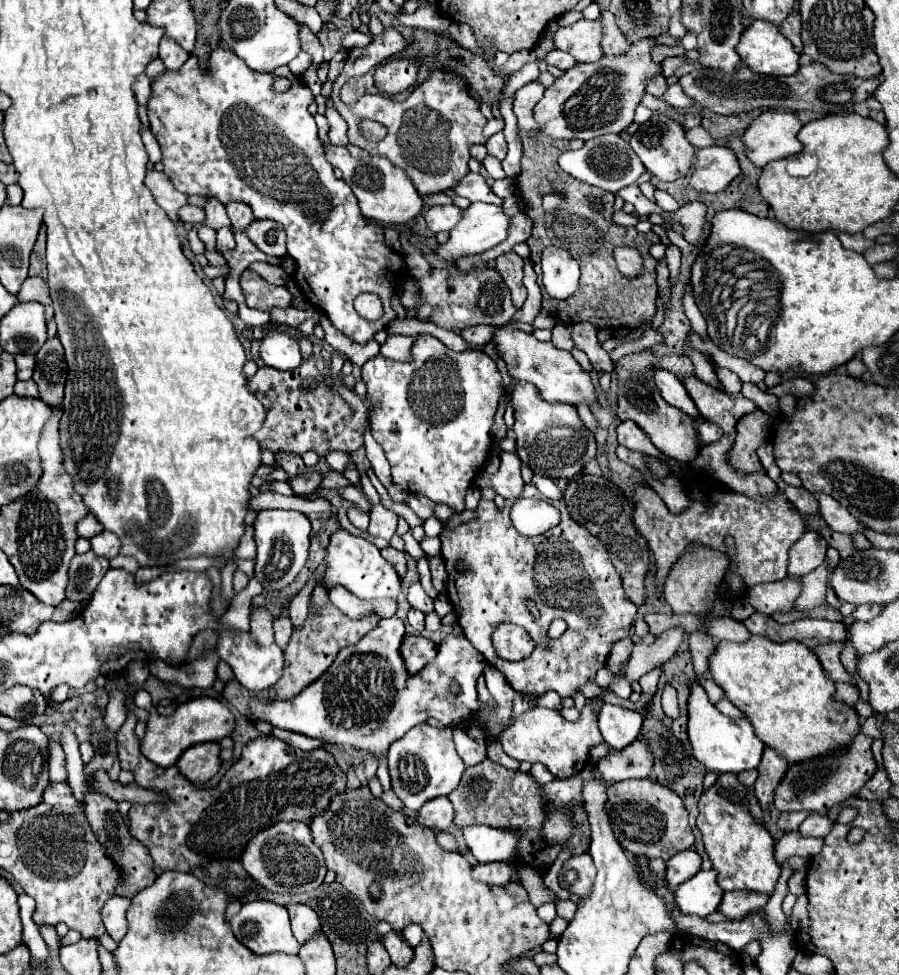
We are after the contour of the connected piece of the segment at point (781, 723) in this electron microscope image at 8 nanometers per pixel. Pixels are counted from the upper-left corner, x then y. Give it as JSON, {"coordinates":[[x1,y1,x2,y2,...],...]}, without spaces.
{"coordinates":[[751,635,745,643,719,641,709,657,709,677,749,717,755,735,779,749,789,763,841,749,861,731,855,709,829,699,835,691,833,681,825,677,815,653,797,641,773,643,761,635]]}

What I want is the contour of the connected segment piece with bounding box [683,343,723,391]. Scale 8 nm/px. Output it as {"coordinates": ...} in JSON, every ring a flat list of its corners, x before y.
{"coordinates":[[685,343,683,349,687,349,687,353,689,353,689,357,691,357,693,365,695,365,695,375,697,375,701,381,711,383,711,387,715,387,717,391,723,391,723,387,721,387,721,383,719,383,719,379,717,379,717,375,715,375,715,367,705,359,705,355,703,355,701,351,695,351,689,343]]}

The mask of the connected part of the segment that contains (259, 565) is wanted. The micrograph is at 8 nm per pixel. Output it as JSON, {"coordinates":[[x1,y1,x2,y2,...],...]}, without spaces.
{"coordinates":[[271,509,271,511,259,511,253,525,255,525,255,543,257,543,255,579,263,585,265,591,289,587,307,561,309,535,311,535,309,519,299,511]]}

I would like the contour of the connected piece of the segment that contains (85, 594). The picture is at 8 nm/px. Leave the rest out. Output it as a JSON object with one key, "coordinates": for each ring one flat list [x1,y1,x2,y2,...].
{"coordinates":[[83,553,83,555,75,555,71,559,71,567,69,567,69,583,67,583,67,599,81,603,85,599,89,599,97,585,101,583,101,579,105,577,105,573,109,571,109,561,103,557,95,557,93,553]]}

